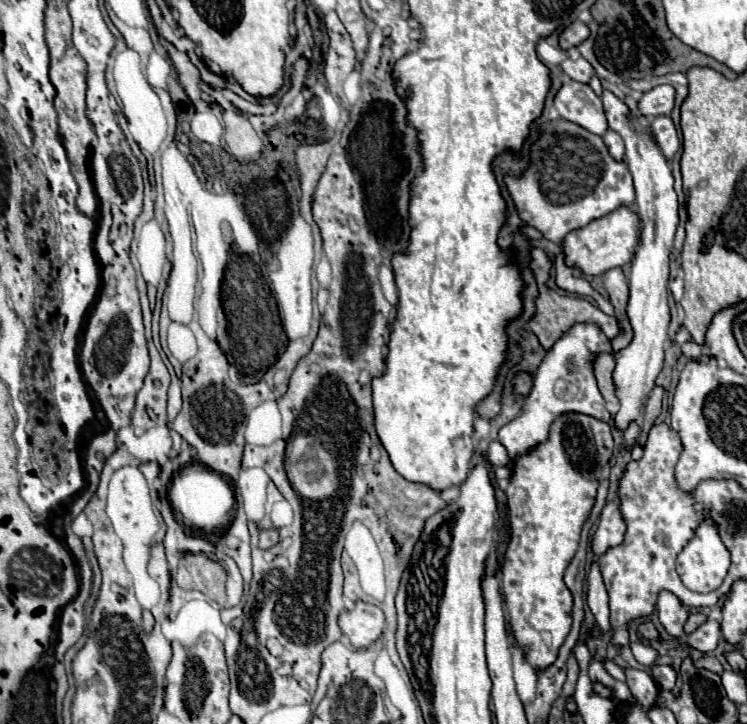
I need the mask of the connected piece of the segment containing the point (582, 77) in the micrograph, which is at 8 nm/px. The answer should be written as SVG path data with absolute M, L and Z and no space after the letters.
M579 56L579 58L567 58L565 62L561 62L561 68L563 68L563 72L571 78L571 80L577 80L577 82L589 82L589 78L595 74L595 70L593 70L593 66L583 58L583 56Z

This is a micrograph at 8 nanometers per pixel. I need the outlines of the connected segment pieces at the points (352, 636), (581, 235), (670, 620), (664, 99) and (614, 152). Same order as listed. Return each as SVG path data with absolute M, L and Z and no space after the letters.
M357 600L353 610L343 610L339 614L339 628L355 648L367 648L371 642L375 642L381 636L383 626L385 626L383 610L363 600Z
M619 206L615 212L593 220L585 228L565 236L563 252L567 266L579 268L583 274L605 274L611 268L625 266L633 260L635 248L641 244L641 220L633 206Z
M661 592L657 602L657 614L661 626L667 630L669 636L679 638L683 636L683 624L689 616L689 612L681 606L681 602L671 592Z
M661 84L641 96L639 110L643 116L653 118L661 114L671 114L673 104L675 104L675 88L669 84Z
M607 130L603 140L605 140L605 146L607 146L607 150L611 152L611 156L615 160L625 160L625 146L623 146L623 140L621 140L621 136L617 132Z

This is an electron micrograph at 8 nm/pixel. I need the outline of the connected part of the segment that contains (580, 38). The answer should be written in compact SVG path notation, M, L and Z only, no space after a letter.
M575 20L569 28L565 28L563 30L563 34L559 36L559 46L563 48L563 50L569 50L569 48L573 48L573 46L579 46L581 42L585 42L589 38L589 26L587 24L583 24L583 22L579 22L579 20Z

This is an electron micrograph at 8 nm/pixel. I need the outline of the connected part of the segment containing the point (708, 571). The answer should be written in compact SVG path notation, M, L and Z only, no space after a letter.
M707 520L705 524L701 524L697 528L697 534L695 538L681 550L681 554L677 556L677 572L683 580L683 584L693 590L693 592L713 592L721 586L723 578L727 576L727 570L729 570L729 564L731 564L731 556L727 552L727 548L723 546L719 534L717 534L717 526Z

